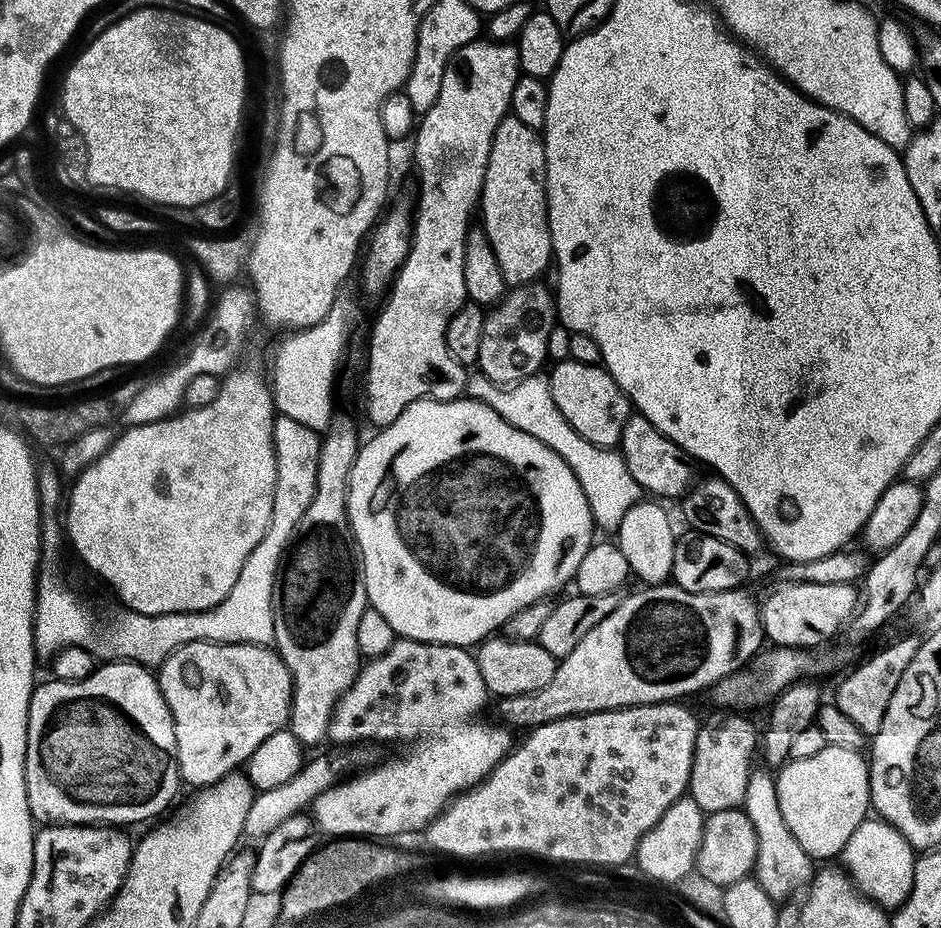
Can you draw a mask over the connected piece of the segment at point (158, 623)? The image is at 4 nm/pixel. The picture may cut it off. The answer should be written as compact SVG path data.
M41 571L36 581L36 614L32 618L32 647L36 649L37 657L51 658L64 648L87 648L89 652L100 658L116 658L135 662L145 666L159 666L163 664L165 658L174 649L182 644L189 644L194 639L194 624L191 619L183 615L175 616L143 616L137 612L128 610L126 614L112 628L112 637L107 640L104 636L96 633L96 624L92 621L92 612L80 601L80 596L76 592L68 589L68 584L60 576L55 576L52 572Z

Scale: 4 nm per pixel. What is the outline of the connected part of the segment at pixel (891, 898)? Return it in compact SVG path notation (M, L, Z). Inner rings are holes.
M865 818L858 826L858 830L850 834L844 851L838 857L839 863L858 891L874 901L879 908L885 910L903 908L914 886L917 849L913 848L912 843L900 833L899 828L894 827L887 819L872 819Z

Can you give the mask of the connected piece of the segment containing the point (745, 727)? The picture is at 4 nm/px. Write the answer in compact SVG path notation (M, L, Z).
M724 710L721 716L712 716L701 723L694 750L694 762L690 772L687 795L705 812L734 810L743 805L746 798L746 782L754 771L752 755L758 752L758 732L744 714Z

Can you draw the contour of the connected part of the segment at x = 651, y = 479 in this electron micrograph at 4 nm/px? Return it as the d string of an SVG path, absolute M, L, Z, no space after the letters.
M639 414L629 415L628 421L622 426L618 451L624 457L634 482L638 482L640 489L653 497L683 497L684 493L694 483L694 475L692 476L693 461L674 441L666 438L666 434L659 432L645 416Z

